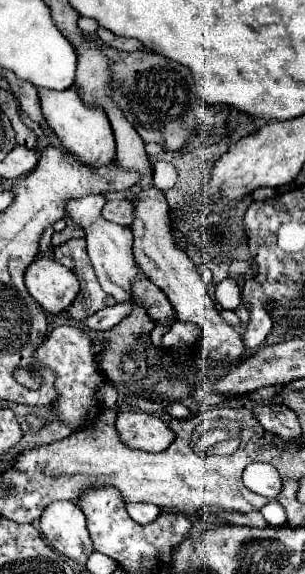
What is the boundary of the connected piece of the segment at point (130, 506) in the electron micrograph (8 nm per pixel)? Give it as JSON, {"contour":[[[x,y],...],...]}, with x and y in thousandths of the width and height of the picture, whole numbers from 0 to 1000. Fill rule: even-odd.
{"contour":[[[416,876],[410,887],[416,887],[423,901],[462,915],[508,908],[515,897],[528,894],[528,887],[515,880],[489,880],[489,876]]]}

